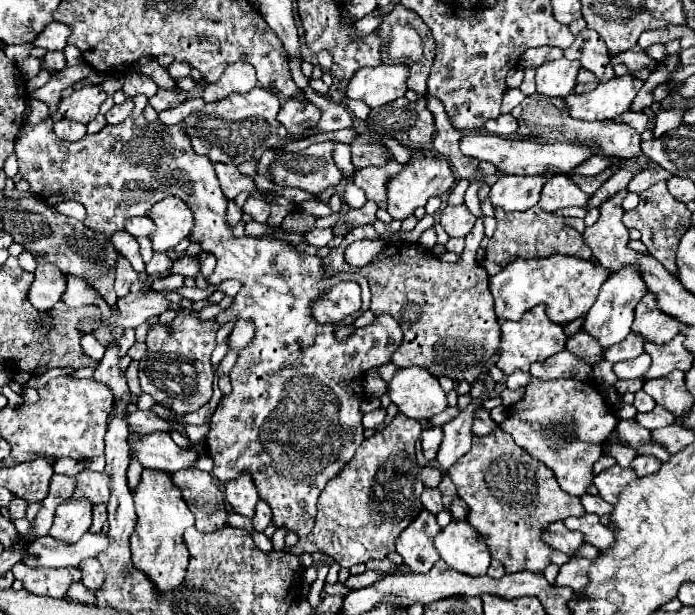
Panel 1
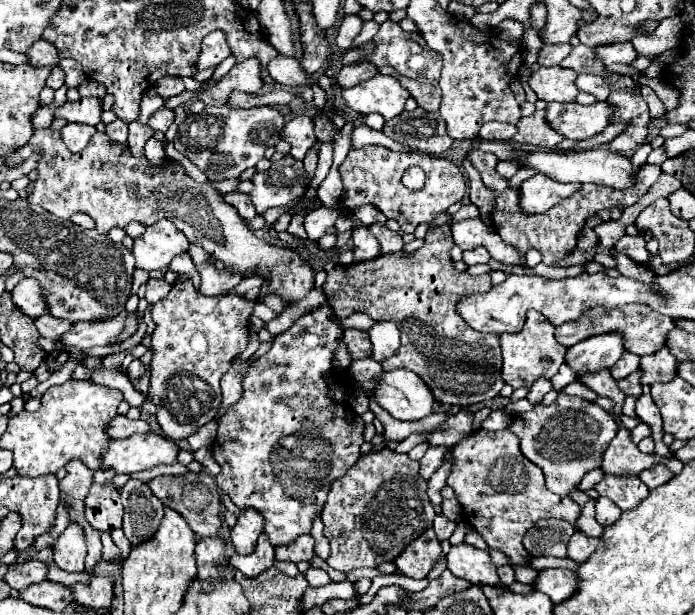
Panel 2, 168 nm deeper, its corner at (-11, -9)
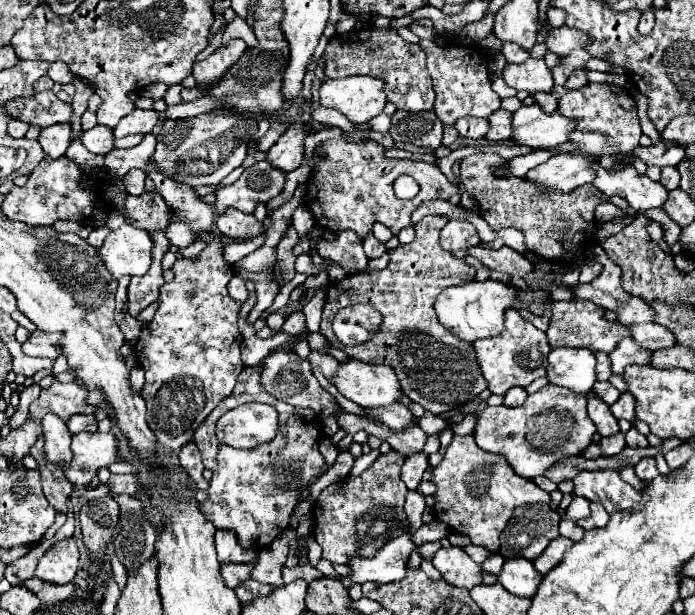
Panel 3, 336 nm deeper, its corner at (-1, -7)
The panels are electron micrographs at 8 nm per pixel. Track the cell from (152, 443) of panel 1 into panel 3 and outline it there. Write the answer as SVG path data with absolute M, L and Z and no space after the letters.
M80 432L72 436L74 458L66 466L66 478L84 486L98 474L100 468L108 468L118 460L118 438L112 432Z

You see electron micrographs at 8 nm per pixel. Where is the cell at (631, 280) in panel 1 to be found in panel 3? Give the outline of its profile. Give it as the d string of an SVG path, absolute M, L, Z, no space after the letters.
M554 348L548 354L546 376L552 384L564 386L572 392L586 394L594 382L596 368L596 352L586 348Z

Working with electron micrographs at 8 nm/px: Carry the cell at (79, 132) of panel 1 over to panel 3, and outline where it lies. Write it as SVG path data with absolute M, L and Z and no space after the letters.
M54 124L54 126L42 128L38 142L50 158L60 158L66 154L66 150L72 142L72 126L70 124Z

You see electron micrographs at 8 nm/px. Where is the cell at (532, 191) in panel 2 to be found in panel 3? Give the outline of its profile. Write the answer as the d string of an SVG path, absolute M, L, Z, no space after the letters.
M554 154L544 164L532 168L526 180L548 192L572 192L574 188L594 180L594 170L590 170L590 160L596 156L582 154Z

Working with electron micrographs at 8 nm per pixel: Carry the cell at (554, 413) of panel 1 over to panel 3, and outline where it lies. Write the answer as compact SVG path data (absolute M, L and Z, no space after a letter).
M554 384L540 388L536 394L530 394L526 398L526 402L518 408L488 406L480 414L476 430L474 430L476 442L478 442L478 446L482 446L482 450L488 450L494 454L504 454L508 458L510 466L514 468L514 472L528 480L532 480L536 476L544 476L554 464L558 464L560 460L564 460L568 456L578 456L582 450L586 450L592 444L594 434L596 434L596 426L594 426L594 422L590 422L590 418L586 414L586 396L566 390L566 388L558 388Z

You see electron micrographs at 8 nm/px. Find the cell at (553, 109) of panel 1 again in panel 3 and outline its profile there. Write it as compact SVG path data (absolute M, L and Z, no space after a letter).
M498 110L490 120L490 134L486 134L492 142L510 142L512 140L512 114L506 110Z

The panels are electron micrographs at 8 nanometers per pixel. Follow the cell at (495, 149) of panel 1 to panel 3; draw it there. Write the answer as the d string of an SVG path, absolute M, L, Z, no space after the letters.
M596 160L590 166L596 172L592 184L606 196L626 198L634 210L658 208L666 200L668 190L662 186L662 182L654 182L646 174L638 174L632 164L622 164L614 170L606 170L600 160Z

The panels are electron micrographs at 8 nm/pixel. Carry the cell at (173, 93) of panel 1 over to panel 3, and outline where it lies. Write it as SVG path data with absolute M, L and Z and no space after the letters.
M136 108L132 114L122 118L122 122L114 128L116 138L124 138L128 134L148 134L160 120L160 112Z

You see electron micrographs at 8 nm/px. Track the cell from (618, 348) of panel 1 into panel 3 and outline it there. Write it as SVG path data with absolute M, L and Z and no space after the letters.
M596 352L596 358L598 358L598 366L596 366L596 378L598 380L608 380L612 376L612 370L610 370L610 358L606 352Z

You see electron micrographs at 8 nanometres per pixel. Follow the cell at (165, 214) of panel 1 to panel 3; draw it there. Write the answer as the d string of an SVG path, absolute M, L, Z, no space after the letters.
M130 224L120 226L110 232L100 248L106 268L114 278L122 278L126 274L140 276L146 274L152 262L154 240L148 230L138 230Z

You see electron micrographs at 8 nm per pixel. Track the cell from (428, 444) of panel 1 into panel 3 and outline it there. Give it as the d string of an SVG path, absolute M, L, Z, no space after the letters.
M426 452L412 454L404 462L404 466L402 466L402 480L408 486L408 490L416 490L418 488L418 484L422 480L422 474L424 474L426 468L428 468L428 454Z

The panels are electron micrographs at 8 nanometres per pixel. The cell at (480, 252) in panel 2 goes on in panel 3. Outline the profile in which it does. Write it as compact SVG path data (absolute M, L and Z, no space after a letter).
M474 246L474 248L468 250L468 254L476 256L488 268L496 268L496 270L512 274L516 278L522 278L522 272L532 270L530 260L522 258L516 250L512 250L508 246L502 246L500 250L492 250L492 248L484 248L484 246Z

